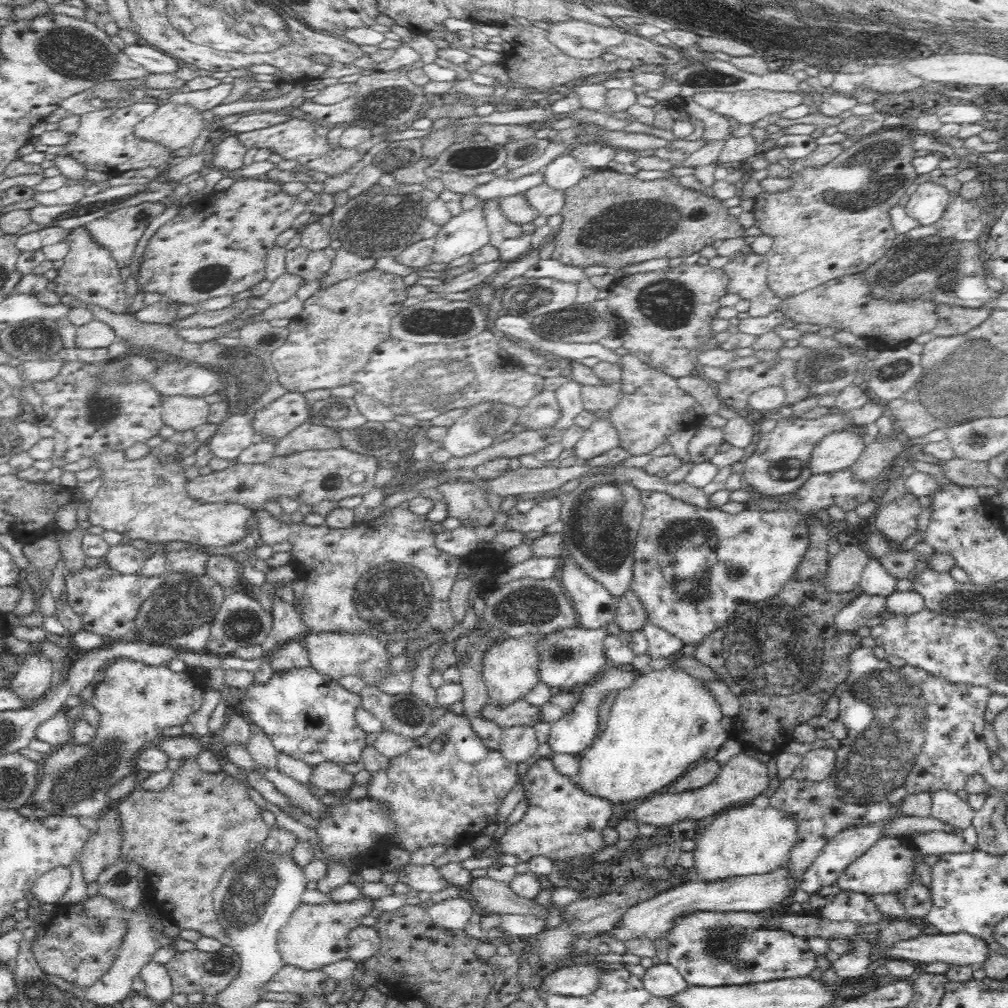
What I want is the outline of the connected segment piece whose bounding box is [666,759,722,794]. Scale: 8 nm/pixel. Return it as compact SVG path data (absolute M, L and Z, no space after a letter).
M714 759L701 760L696 768L686 772L682 777L679 777L676 782L672 782L666 788L669 794L678 794L682 792L700 789L708 784L711 784L720 773L722 766Z

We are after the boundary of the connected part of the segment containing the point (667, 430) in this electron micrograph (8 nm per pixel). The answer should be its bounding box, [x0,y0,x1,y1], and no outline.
[608,353,704,456]

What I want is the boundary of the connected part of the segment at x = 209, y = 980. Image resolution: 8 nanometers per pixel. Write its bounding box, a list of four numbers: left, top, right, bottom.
[165,943,240,996]

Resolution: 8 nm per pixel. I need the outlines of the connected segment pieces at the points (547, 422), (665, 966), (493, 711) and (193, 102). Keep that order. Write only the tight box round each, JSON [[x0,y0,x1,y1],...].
[[515,390,562,430],[641,962,691,998],[480,697,541,730],[168,83,232,113]]

